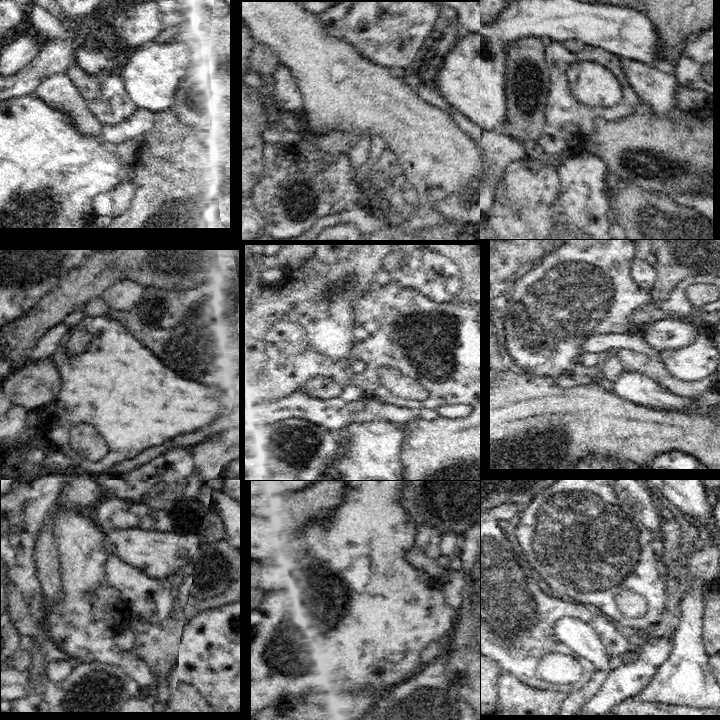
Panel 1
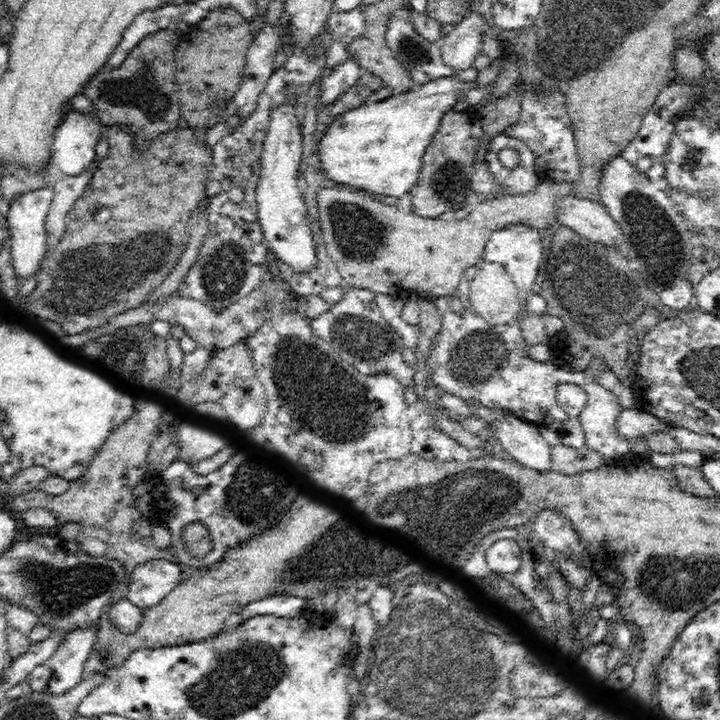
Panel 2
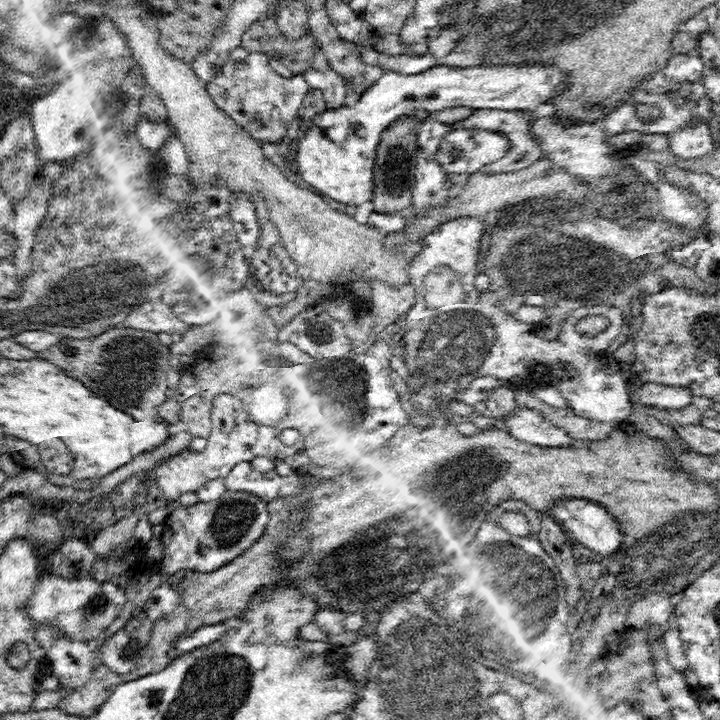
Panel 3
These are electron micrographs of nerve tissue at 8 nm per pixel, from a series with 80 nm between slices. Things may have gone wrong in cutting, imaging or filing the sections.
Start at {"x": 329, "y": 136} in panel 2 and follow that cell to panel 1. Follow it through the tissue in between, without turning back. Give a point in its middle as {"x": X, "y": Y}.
{"x": 478, "y": 74}

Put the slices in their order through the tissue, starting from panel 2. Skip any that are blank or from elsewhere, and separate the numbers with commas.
2, 3, 1

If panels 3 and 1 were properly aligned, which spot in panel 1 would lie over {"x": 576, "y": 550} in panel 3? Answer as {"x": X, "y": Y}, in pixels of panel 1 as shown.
{"x": 659, "y": 502}

